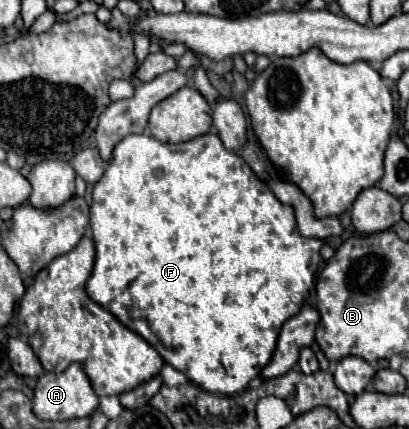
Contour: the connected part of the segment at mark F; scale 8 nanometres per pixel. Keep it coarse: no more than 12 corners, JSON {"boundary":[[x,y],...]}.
{"boundary":[[216,133],[124,137],[88,297],[246,391],[320,239]]}

